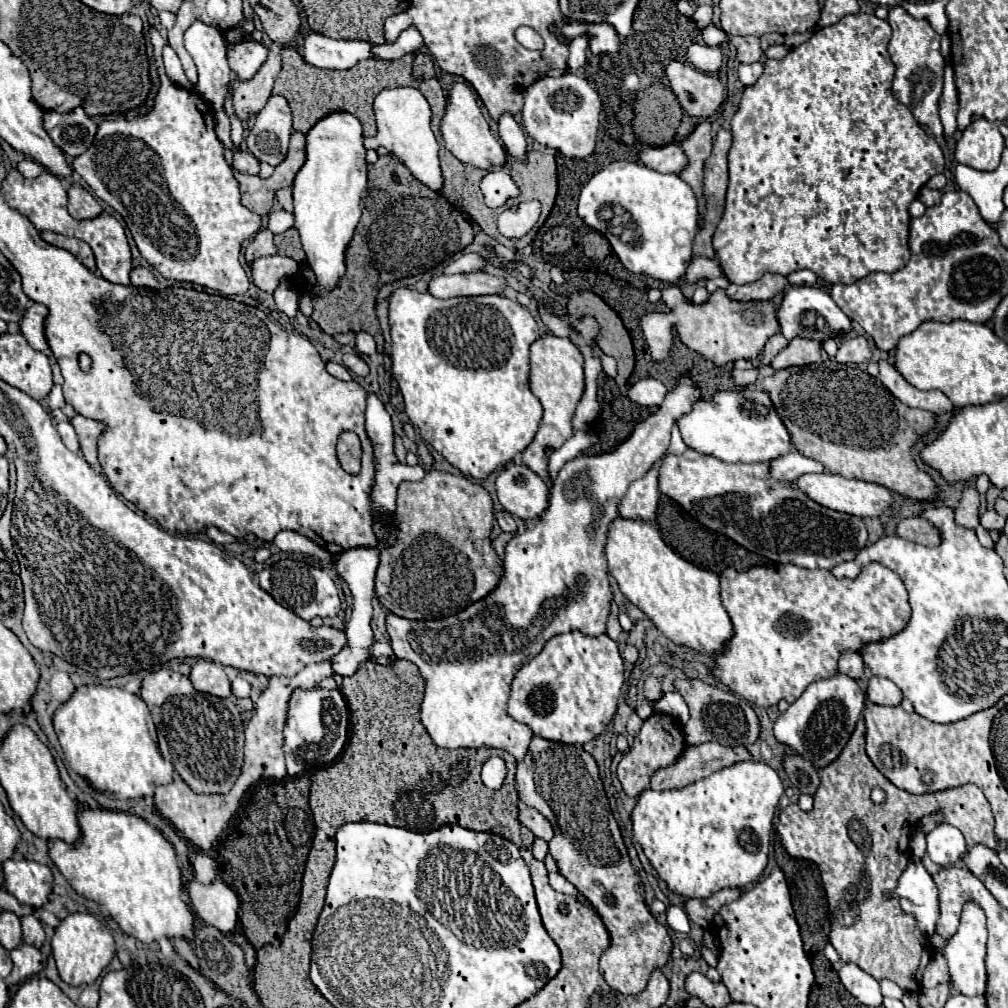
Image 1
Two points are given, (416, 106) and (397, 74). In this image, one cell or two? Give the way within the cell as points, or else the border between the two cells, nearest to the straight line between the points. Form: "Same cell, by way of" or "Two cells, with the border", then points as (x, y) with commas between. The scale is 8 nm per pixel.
Two cells, with the border (365, 138), (372, 138), (378, 132), (373, 107), (376, 94), (386, 88), (411, 86), (420, 90), (426, 97), (432, 113), (431, 129), (439, 145)

